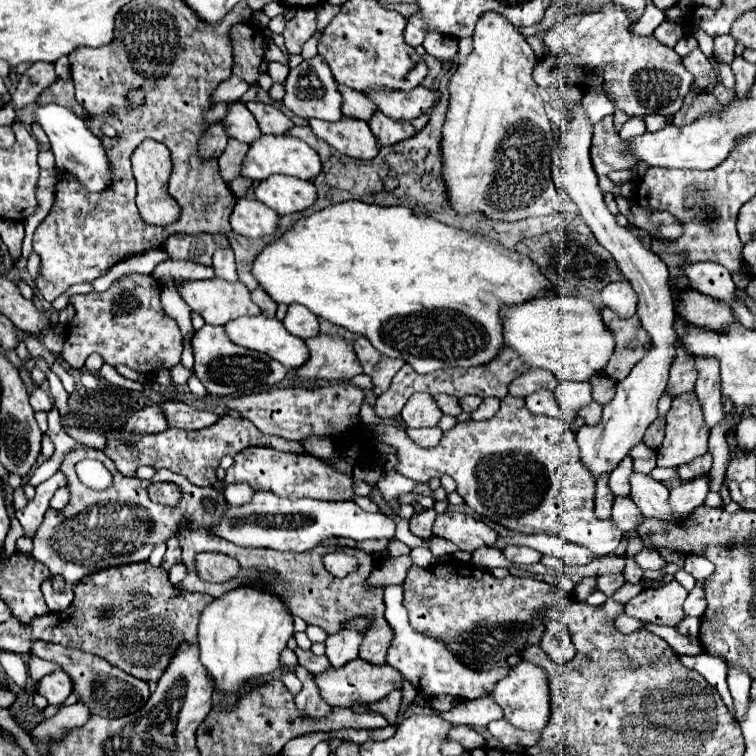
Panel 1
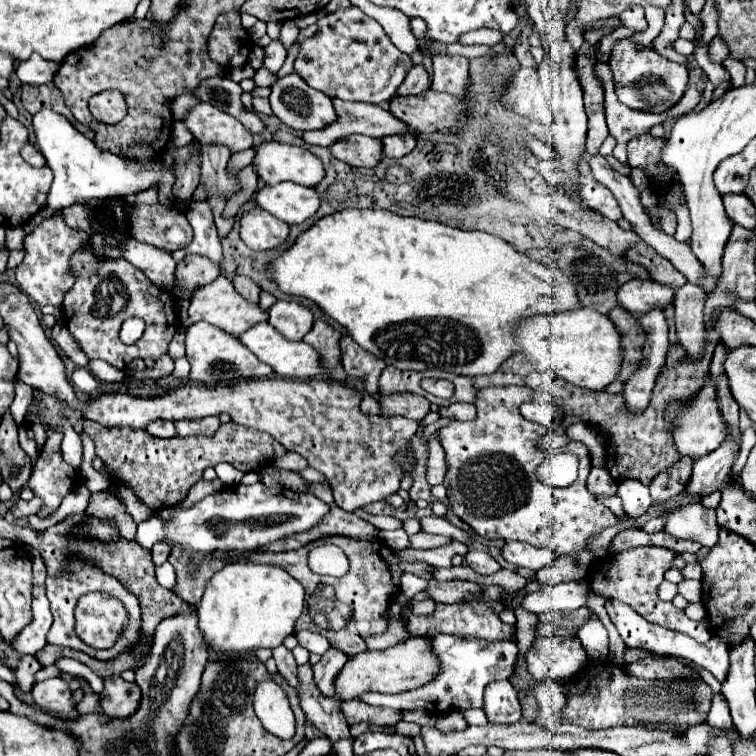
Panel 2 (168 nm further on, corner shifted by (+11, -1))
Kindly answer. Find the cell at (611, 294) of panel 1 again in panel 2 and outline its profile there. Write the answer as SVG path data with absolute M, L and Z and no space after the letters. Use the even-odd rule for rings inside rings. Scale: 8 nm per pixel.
M631 279L617 291L617 299L623 309L641 317L651 309L665 309L673 305L675 291L653 279Z

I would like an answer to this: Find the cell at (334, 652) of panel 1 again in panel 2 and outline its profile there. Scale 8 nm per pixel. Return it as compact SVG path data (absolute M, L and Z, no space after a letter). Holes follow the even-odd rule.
M331 647L319 663L313 665L313 677L317 683L317 689L323 697L333 697L335 695L335 677L341 673L343 665L347 663L347 655L343 655L339 649Z

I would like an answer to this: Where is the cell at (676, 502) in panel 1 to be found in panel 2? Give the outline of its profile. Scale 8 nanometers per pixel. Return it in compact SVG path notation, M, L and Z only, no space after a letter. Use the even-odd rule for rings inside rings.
M725 441L713 453L695 459L687 491L691 491L693 495L709 495L713 491L719 491L721 485L727 481L739 451L741 451L739 441Z

